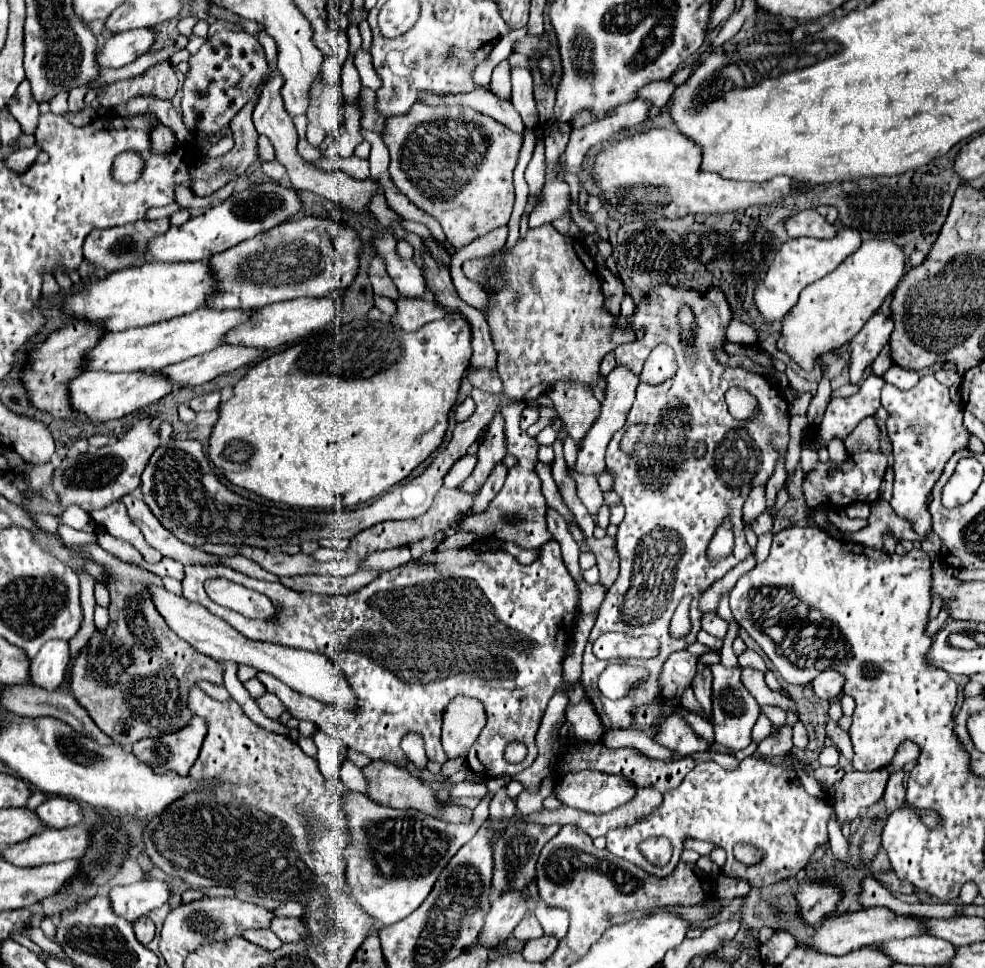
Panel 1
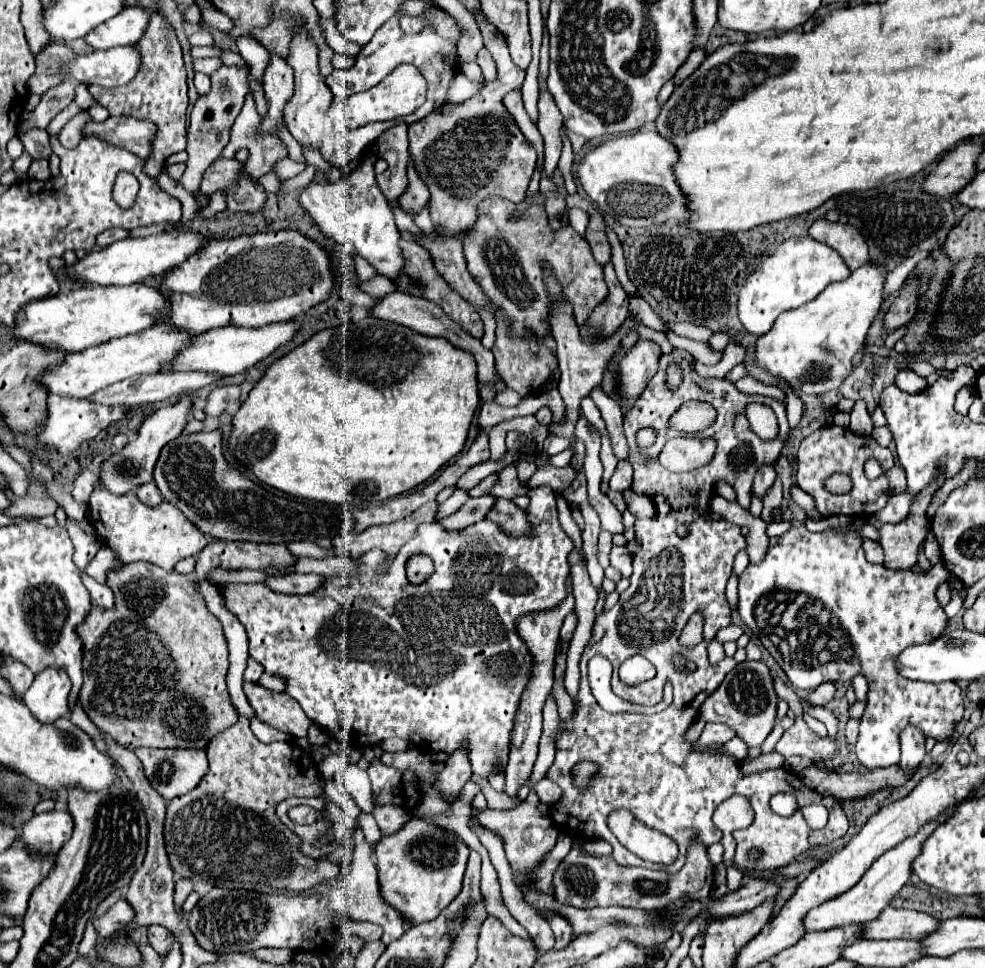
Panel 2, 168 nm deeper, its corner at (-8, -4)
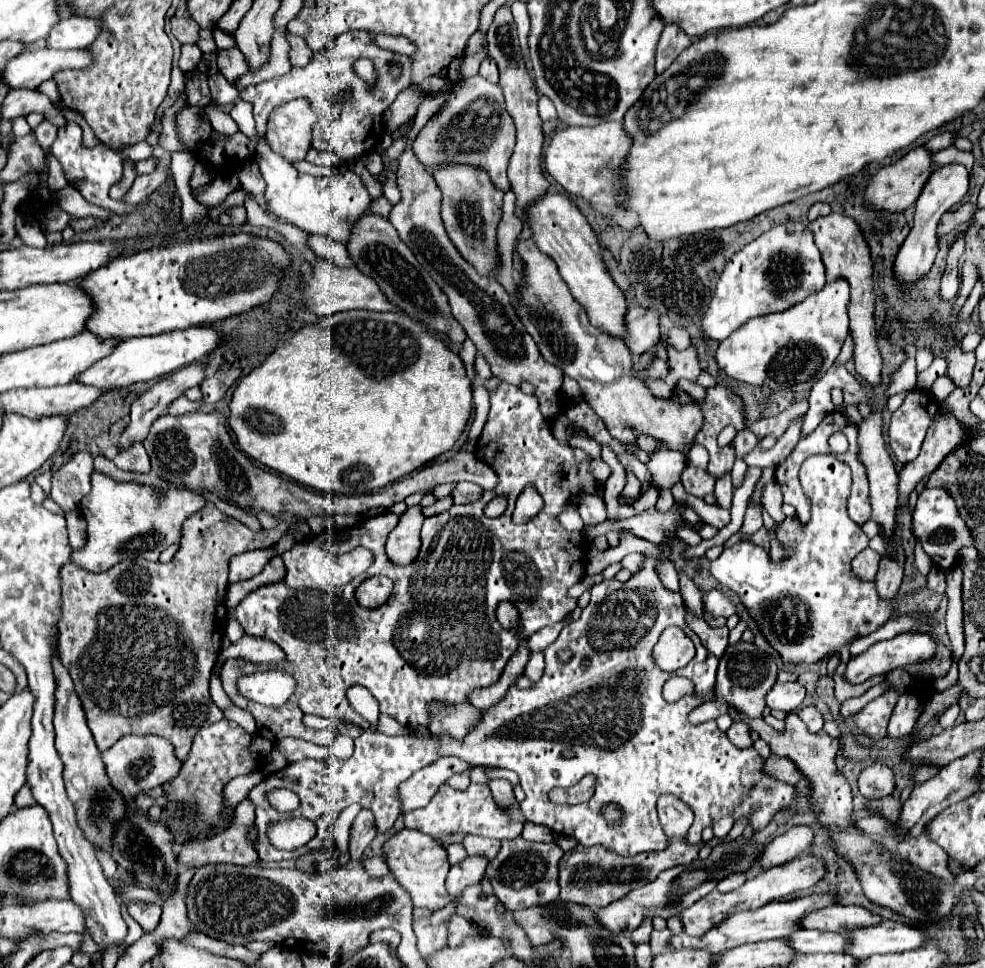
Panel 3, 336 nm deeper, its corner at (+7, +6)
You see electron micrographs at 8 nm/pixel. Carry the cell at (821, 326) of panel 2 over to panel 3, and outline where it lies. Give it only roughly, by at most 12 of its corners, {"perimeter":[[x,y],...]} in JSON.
{"perimeter":[[848,284],[716,350],[738,382],[808,392],[848,336]]}

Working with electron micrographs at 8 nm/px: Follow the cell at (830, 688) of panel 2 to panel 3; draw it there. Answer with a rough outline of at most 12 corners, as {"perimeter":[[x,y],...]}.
{"perimeter":[[800,682],[774,684],[766,694],[770,710],[798,710],[806,696]]}

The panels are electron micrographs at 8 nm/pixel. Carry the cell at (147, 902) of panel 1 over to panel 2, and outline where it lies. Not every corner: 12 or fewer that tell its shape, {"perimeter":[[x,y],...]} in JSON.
{"perimeter":[[125,898],[95,920],[99,936],[109,936],[135,918]]}

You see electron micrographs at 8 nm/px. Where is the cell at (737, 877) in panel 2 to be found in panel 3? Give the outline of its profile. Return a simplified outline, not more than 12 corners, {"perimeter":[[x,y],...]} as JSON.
{"perimeter":[[744,874],[724,878],[716,888],[732,892],[746,882]]}

